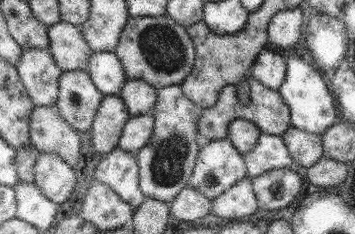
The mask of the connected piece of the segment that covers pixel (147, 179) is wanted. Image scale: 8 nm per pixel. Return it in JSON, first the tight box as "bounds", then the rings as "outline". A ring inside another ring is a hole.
{"bounds":[137,85,202,202],"outline":[[[168,85],[157,89],[156,105],[151,116],[154,127],[149,143],[145,145],[137,156],[139,164],[139,185],[142,192],[157,201],[170,202],[181,189],[185,188],[189,176],[192,174],[197,146],[196,121],[202,108],[187,99],[182,92],[181,85]]]}

